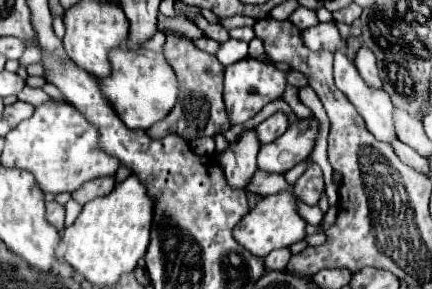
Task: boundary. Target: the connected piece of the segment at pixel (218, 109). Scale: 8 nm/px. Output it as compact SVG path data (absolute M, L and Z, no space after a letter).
M171 35L167 37L167 43L165 43L165 57L167 57L169 65L175 69L179 85L181 85L179 103L169 113L167 119L163 119L161 123L155 123L145 133L151 139L163 139L165 135L175 133L175 135L179 135L191 143L199 137L217 135L223 129L229 129L231 125L229 125L227 111L223 105L223 69L225 67L217 61L217 57L211 53L205 53L205 51L199 51L193 45L193 41L177 39Z

